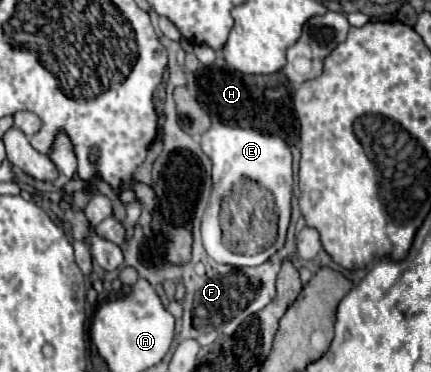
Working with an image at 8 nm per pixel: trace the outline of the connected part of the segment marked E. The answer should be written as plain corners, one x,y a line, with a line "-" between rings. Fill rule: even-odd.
215,122
203,136
201,136
201,150
209,156
209,160
213,162
213,190
209,192
207,198
207,210
203,214
203,222
201,222
201,236
203,236
203,246
207,250
207,254
219,262
219,264
229,264
229,266
259,266
263,262
267,262
277,250
281,250
285,246
285,238
287,238
287,228
289,228
289,220
291,220
291,196
293,196
293,156
291,156
291,148
287,144
287,140
279,134
269,134
257,128
235,128
235,126
227,126
221,122
-
247,176
251,180
257,180
259,184
263,184
265,188
269,188
275,196
277,208
279,208
279,232
277,238
273,242
271,248
267,248
267,252
259,252
259,254
235,254
231,252
223,242
221,242
221,228
219,228
219,204
221,198
231,190
231,186
241,178

